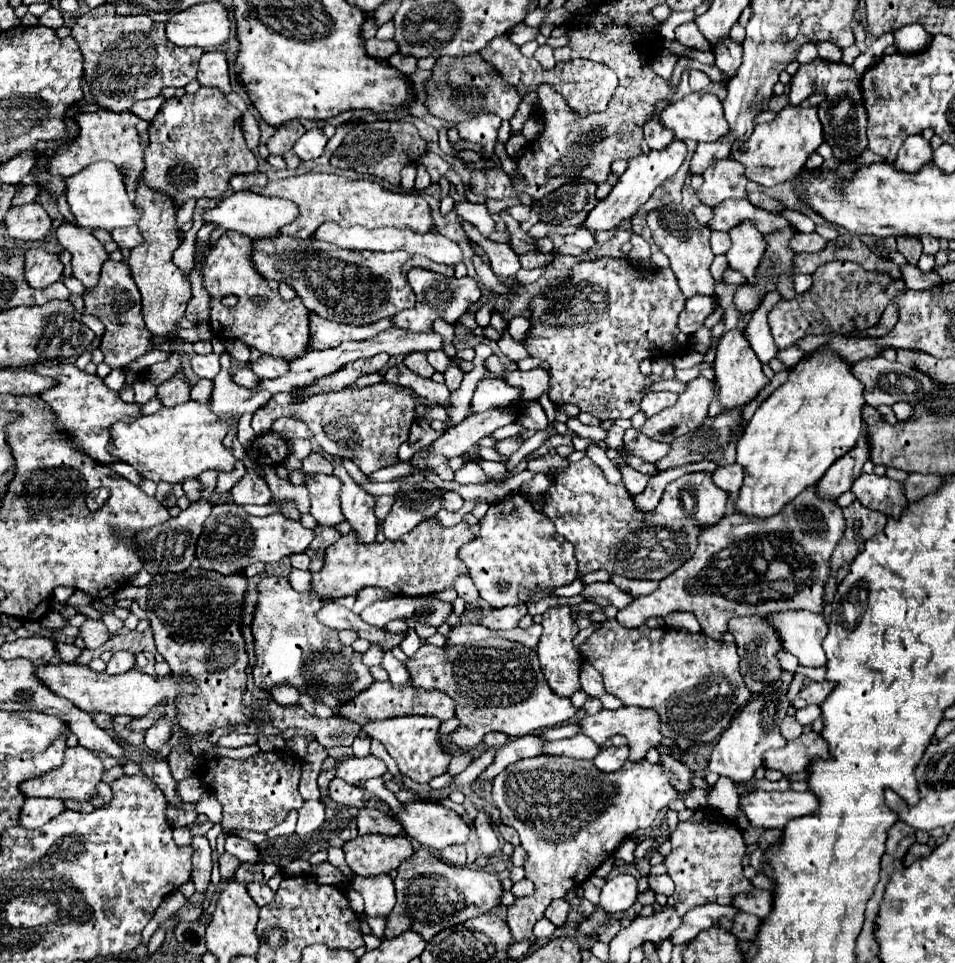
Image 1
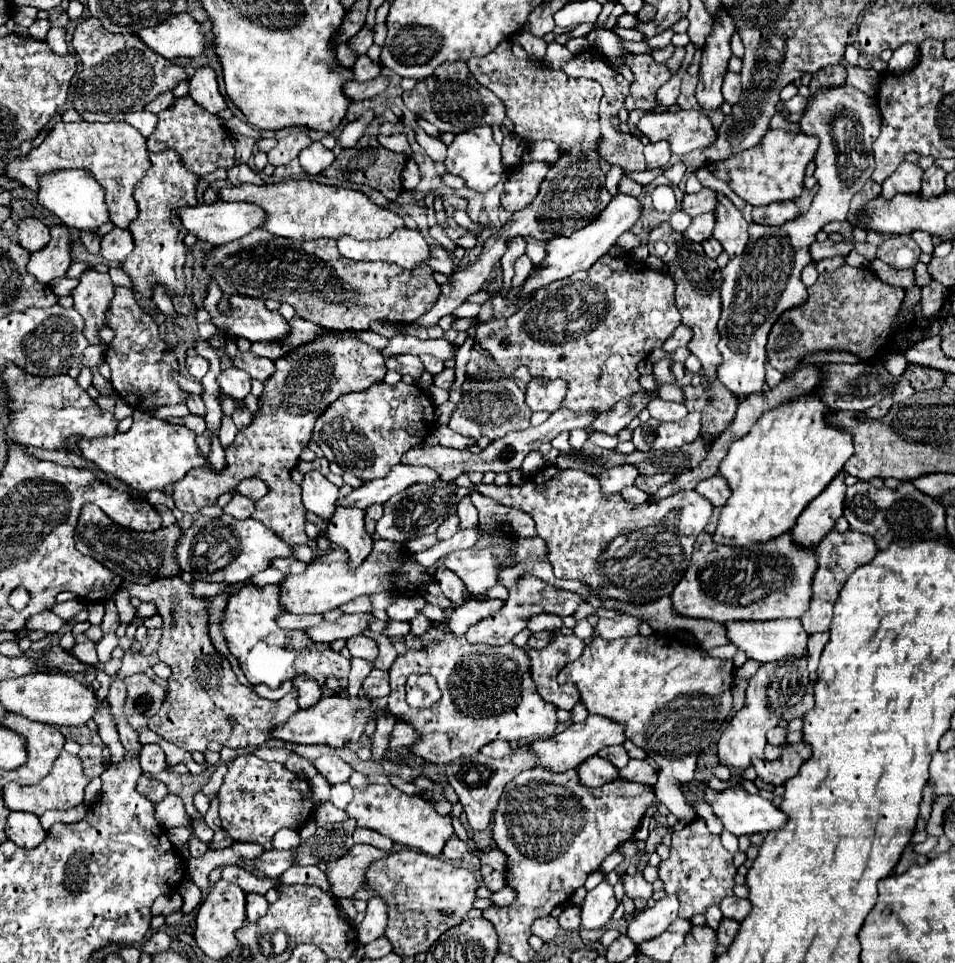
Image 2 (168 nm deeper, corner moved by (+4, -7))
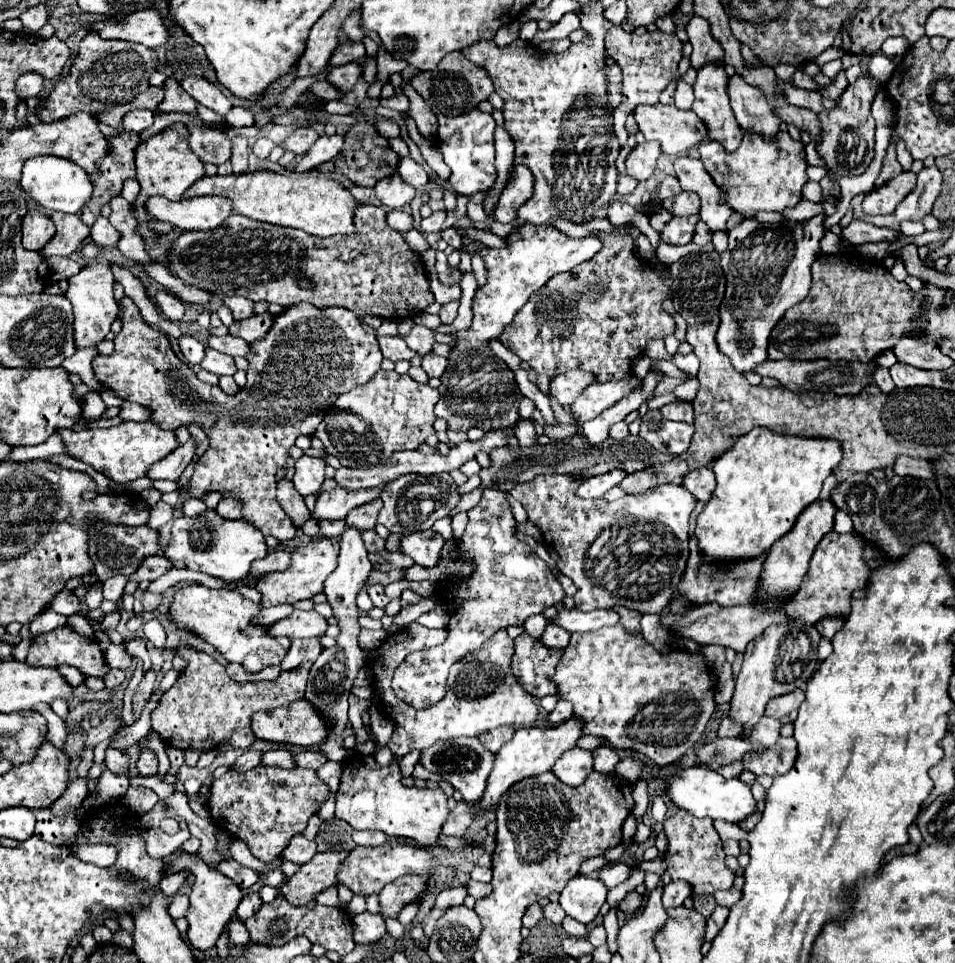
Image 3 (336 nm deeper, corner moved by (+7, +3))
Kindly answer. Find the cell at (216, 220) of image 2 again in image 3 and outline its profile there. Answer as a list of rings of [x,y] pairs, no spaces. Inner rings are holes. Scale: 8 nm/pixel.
[[[164,197],[148,199],[148,213],[158,221],[170,223],[182,231],[216,229],[232,213],[226,197],[192,197],[182,201],[170,201]]]

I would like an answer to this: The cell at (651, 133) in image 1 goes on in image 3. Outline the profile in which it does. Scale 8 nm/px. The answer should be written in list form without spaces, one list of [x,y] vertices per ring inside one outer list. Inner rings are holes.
[[[646,141],[642,145],[636,145],[626,159],[628,175],[634,177],[636,181],[646,181],[654,173],[656,159],[660,157],[660,153],[662,151],[656,141]]]

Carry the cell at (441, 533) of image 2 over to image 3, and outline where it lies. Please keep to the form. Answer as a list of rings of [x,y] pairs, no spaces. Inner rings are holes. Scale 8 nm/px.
[[[422,531],[404,535],[400,539],[400,553],[414,559],[414,563],[422,567],[434,567],[440,561],[440,549],[444,545],[444,539],[434,531]]]

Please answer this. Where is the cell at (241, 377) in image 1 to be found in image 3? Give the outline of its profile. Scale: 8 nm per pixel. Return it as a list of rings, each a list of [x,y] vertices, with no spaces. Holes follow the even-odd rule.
[[[206,349],[206,357],[200,363],[200,367],[206,371],[212,371],[216,375],[234,375],[236,373],[234,359],[224,355],[224,353],[216,353],[212,349]]]

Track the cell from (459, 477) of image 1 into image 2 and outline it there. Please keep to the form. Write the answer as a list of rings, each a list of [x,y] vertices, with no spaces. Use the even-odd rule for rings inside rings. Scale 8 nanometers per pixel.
[[[469,495],[461,499],[461,503],[459,503],[459,507],[457,507],[457,515],[459,515],[461,527],[477,525],[477,511],[475,511],[475,507],[473,507],[473,503],[471,503]]]

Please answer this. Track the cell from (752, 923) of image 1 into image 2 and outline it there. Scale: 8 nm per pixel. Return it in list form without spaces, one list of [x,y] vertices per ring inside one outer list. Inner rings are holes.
[[[723,919],[721,927],[717,929],[717,941],[719,941],[719,945],[729,947],[733,943],[737,931],[739,931],[739,923],[735,919]]]

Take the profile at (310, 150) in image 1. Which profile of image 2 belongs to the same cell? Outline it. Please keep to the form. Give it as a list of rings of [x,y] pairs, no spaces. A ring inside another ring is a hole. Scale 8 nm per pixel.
[[[319,141],[311,143],[309,147],[305,147],[305,149],[299,153],[299,163],[301,163],[301,167],[305,169],[305,173],[309,173],[309,175],[323,173],[323,171],[333,163],[333,159],[335,159],[333,151],[325,149]]]

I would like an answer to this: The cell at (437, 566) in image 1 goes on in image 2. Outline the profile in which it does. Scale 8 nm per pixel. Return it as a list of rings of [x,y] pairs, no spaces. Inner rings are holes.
[[[379,539],[373,543],[371,555],[357,569],[349,567],[347,551],[335,547],[329,549],[325,555],[317,557],[315,561],[311,561],[305,573],[287,575],[287,579],[281,585],[281,605],[289,613],[327,613],[361,595],[381,591],[403,595],[403,593],[425,591],[433,583],[437,583],[435,575],[429,575],[425,569],[421,569],[415,559],[415,553],[411,553],[403,543],[391,543]]]

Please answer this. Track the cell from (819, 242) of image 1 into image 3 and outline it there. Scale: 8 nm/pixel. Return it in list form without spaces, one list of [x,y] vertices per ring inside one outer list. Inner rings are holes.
[[[854,219],[844,231],[842,231],[842,239],[848,239],[850,245],[860,245],[860,243],[868,243],[868,241],[894,241],[898,239],[902,233],[894,231],[894,229],[880,229],[874,227],[866,221],[858,221]]]

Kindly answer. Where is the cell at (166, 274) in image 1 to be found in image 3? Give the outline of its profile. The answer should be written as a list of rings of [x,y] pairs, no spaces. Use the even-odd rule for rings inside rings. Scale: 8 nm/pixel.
[[[174,123],[174,125],[168,125],[166,129],[162,129],[158,135],[152,135],[148,141],[144,141],[136,149],[136,169],[138,169],[136,179],[142,187],[136,201],[134,201],[136,211],[138,211],[136,219],[140,223],[138,231],[140,231],[144,241],[154,243],[158,239],[158,235],[148,229],[148,223],[154,221],[154,219],[144,209],[146,199],[150,199],[152,195],[182,197],[182,193],[188,189],[188,185],[198,181],[200,177],[204,177],[204,163],[188,149],[188,129],[186,129],[186,125],[184,123]]]

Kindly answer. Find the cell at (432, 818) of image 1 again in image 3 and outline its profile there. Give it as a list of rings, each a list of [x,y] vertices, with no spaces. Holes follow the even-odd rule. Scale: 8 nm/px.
[[[350,755],[344,761],[340,787],[336,791],[336,817],[360,831],[382,831],[390,837],[414,841],[420,847],[436,845],[450,813],[444,791],[440,787],[404,787],[400,779],[402,773],[396,759],[390,765],[380,767],[372,755]]]

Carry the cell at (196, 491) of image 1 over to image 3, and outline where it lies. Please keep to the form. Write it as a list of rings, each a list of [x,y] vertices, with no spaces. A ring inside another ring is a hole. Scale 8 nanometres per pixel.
[[[124,297],[124,299],[122,299],[122,305],[124,305],[122,331],[114,337],[114,345],[116,345],[116,347],[114,347],[114,353],[108,355],[106,361],[92,361],[92,369],[94,369],[96,379],[98,379],[104,387],[108,387],[112,393],[116,393],[120,399],[124,399],[124,401],[134,401],[134,403],[144,405],[146,409],[150,409],[150,411],[152,411],[152,421],[154,421],[156,425],[160,425],[162,429],[176,431],[176,429],[182,427],[182,425],[198,423],[198,425],[206,431],[206,435],[210,437],[210,445],[208,445],[206,453],[200,457],[200,461],[196,463],[194,475],[192,475],[192,479],[190,479],[190,487],[192,487],[192,489],[190,489],[190,497],[198,497],[198,499],[200,499],[200,497],[204,497],[204,495],[210,493],[210,491],[220,491],[224,497],[234,495],[236,499],[242,499],[242,519],[244,519],[244,521],[252,523],[252,525],[254,525],[256,529],[260,529],[264,535],[274,535],[278,541],[288,541],[288,539],[292,539],[294,533],[296,533],[296,527],[292,525],[290,517],[282,511],[282,507],[280,507],[278,501],[276,501],[276,473],[278,473],[278,469],[282,469],[282,467],[286,465],[288,449],[294,445],[296,437],[300,437],[300,435],[314,435],[314,431],[316,431],[316,427],[320,425],[324,413],[328,413],[328,409],[332,409],[336,397],[340,397],[342,393],[346,393],[348,389],[352,389],[352,387],[356,387],[356,385],[368,383],[368,381],[372,379],[372,375],[380,369],[382,353],[380,353],[380,347],[378,347],[378,341],[376,341],[376,331],[374,331],[370,325],[366,325],[356,313],[352,313],[352,311],[348,311],[348,309],[340,309],[340,307],[320,309],[320,307],[314,307],[314,305],[310,305],[310,303],[290,305],[288,309],[282,309],[282,311],[276,315],[276,321],[272,323],[272,329],[266,333],[266,337],[260,339],[260,341],[256,341],[256,343],[252,343],[252,353],[248,353],[248,357],[246,357],[246,359],[248,359],[248,383],[246,383],[246,387],[240,389],[236,395],[226,395],[226,393],[222,393],[222,389],[220,389],[218,385],[208,385],[208,383],[198,381],[196,373],[194,373],[186,363],[182,363],[182,361],[174,355],[174,351],[170,349],[170,343],[168,343],[166,335],[160,333],[158,329],[150,327],[148,323],[144,323],[144,319],[142,319],[138,307],[134,305],[134,301],[132,301],[130,297]]]

